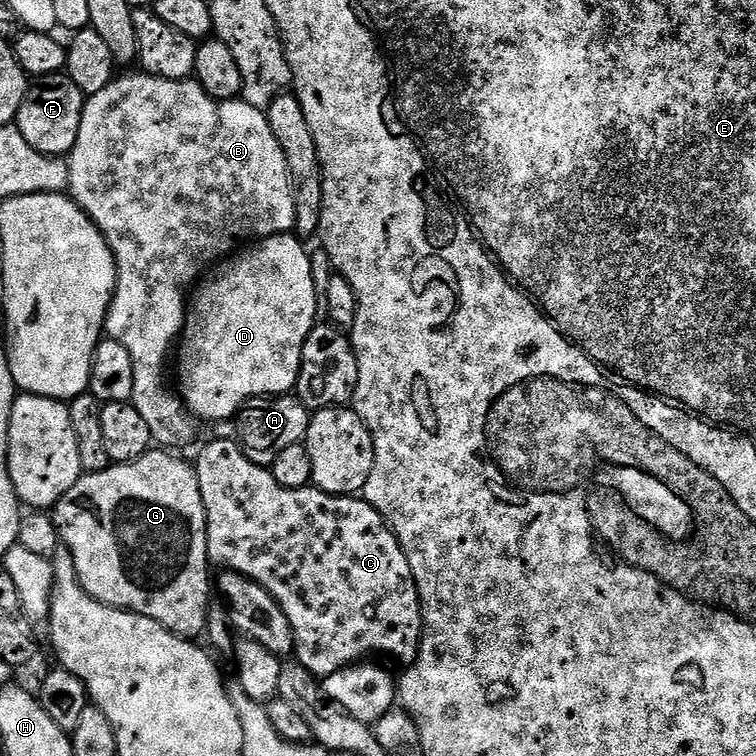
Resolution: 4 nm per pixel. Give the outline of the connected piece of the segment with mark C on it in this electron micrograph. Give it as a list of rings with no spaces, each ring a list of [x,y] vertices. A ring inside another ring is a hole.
[[[209,439],[208,445],[200,452],[200,457],[194,460],[198,486],[202,490],[202,506],[206,506],[206,522],[208,523],[208,559],[213,565],[221,564],[224,570],[240,572],[258,582],[286,610],[286,618],[290,618],[292,628],[296,631],[295,659],[307,664],[312,675],[323,678],[338,670],[348,668],[351,664],[363,661],[371,652],[381,652],[384,656],[397,656],[401,665],[413,664],[420,653],[420,640],[424,636],[424,619],[420,613],[420,595],[410,570],[410,562],[406,558],[404,548],[399,538],[380,515],[380,511],[370,506],[368,501],[359,495],[331,496],[320,491],[315,486],[307,488],[287,488],[273,478],[271,471],[265,465],[250,462],[236,440],[220,441]]]

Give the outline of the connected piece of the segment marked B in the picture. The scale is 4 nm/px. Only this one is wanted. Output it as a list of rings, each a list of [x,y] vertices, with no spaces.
[[[143,70],[135,71],[128,72],[125,76],[117,75],[106,86],[106,90],[98,90],[98,94],[85,99],[82,126],[78,126],[78,142],[74,142],[67,157],[67,191],[76,205],[98,226],[116,259],[116,294],[108,307],[104,330],[107,339],[117,340],[119,344],[126,346],[126,350],[130,350],[130,362],[134,362],[134,394],[130,402],[150,425],[150,434],[157,445],[168,450],[180,450],[176,448],[190,443],[195,438],[198,420],[188,411],[183,399],[173,389],[172,393],[164,385],[164,359],[171,348],[173,351],[181,332],[184,331],[184,313],[190,299],[190,289],[217,261],[233,251],[232,244],[239,245],[241,242],[255,242],[265,236],[291,233],[296,226],[296,203],[286,154],[282,154],[282,146],[278,146],[278,138],[274,138],[274,130],[270,130],[270,122],[263,111],[248,105],[241,98],[215,100],[213,96],[206,94],[206,90],[194,78],[171,80],[152,76]]]

